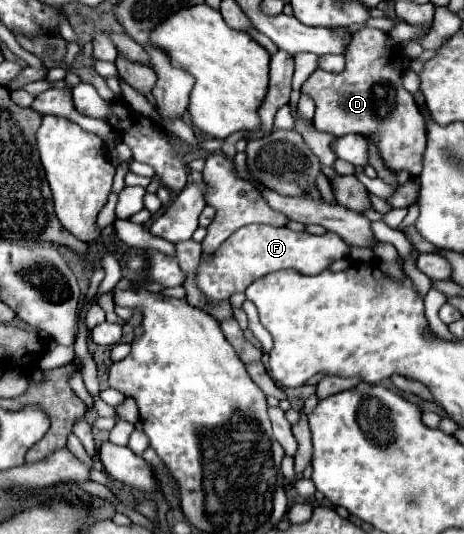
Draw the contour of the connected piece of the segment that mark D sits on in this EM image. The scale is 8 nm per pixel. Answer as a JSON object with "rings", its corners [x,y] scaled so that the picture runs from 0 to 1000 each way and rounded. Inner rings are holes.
{"rings":[[[782,52],[761,64],[761,79],[746,97],[746,127],[735,139],[683,127],[649,161],[649,172],[679,191],[675,236],[718,255],[795,255],[808,266],[825,307],[847,326],[877,318],[899,333],[912,318],[907,288],[920,262],[916,225],[890,191],[890,180],[864,157],[864,135],[847,131],[843,109],[825,109],[834,97],[830,64],[813,52]]]}

